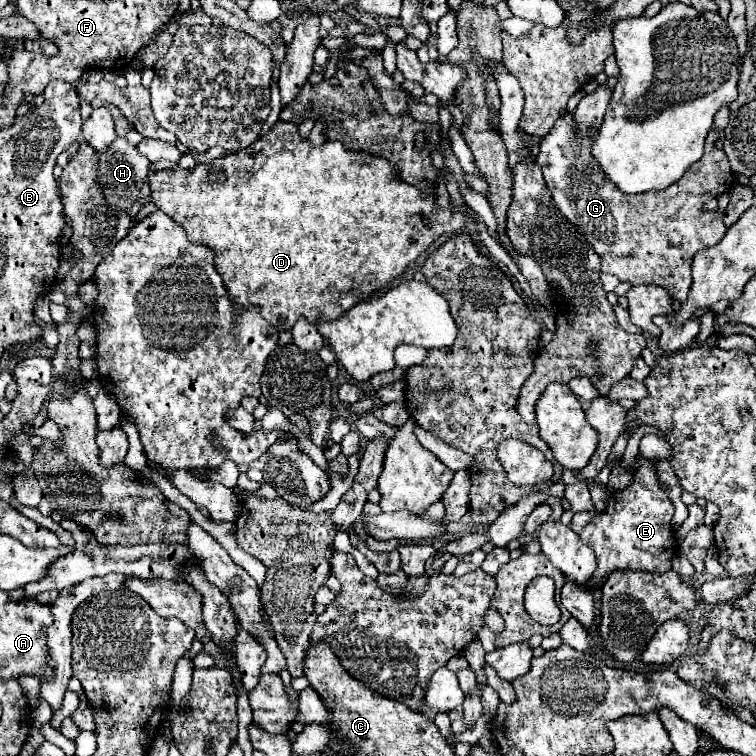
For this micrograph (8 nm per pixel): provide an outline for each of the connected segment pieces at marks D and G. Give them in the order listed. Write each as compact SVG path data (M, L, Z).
M278 120L256 144L250 144L244 150L230 152L226 156L220 156L212 162L202 162L196 164L190 170L184 170L178 166L178 162L170 160L160 160L150 164L150 174L148 174L148 184L152 190L152 200L162 210L166 216L176 220L184 230L188 240L196 244L204 244L214 252L214 264L218 274L222 276L222 282L228 290L228 296L232 296L232 302L238 308L252 308L258 306L260 314L264 320L268 320L276 330L292 330L298 318L306 318L312 324L318 324L320 320L336 320L342 316L346 310L350 310L356 302L364 300L368 294L374 290L384 288L392 280L396 280L404 268L418 258L436 238L442 234L450 234L454 230L460 230L466 224L466 216L462 214L452 214L452 204L448 204L444 210L436 210L436 190L430 188L426 192L420 192L418 188L404 184L402 180L396 178L396 170L388 166L388 160L380 160L376 156L366 156L362 152L348 152L340 142L324 142L322 146L312 146L308 140L302 140L298 134L296 124L292 122L282 122Z
M566 114L558 118L552 132L544 136L540 144L540 154L536 158L560 212L568 220L572 220L572 224L576 224L578 232L586 236L588 244L592 244L596 254L602 258L602 272L614 274L620 282L662 286L674 300L684 302L692 282L690 266L694 254L698 250L714 246L728 230L720 220L720 212L704 212L704 204L708 200L730 190L734 184L732 168L724 150L714 146L718 140L718 132L708 132L702 158L696 164L692 164L692 168L688 168L686 176L680 178L680 184L672 184L672 188L666 188L664 192L648 192L648 196L624 196L624 192L620 192L614 184L608 184L608 180L604 180L600 172L596 172L596 164L592 164L592 154L588 152L592 136L588 136L584 144L572 144L572 140L576 140L572 132L572 114Z

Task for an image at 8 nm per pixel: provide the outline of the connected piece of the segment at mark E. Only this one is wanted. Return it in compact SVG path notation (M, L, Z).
M646 458L638 460L642 466L634 470L632 484L626 490L610 494L606 510L588 522L580 532L582 542L586 542L596 554L596 572L600 572L600 576L608 576L616 568L646 568L648 572L666 572L670 570L670 560L678 552L674 528L670 524L674 506L668 500L668 494L658 486L652 462Z

